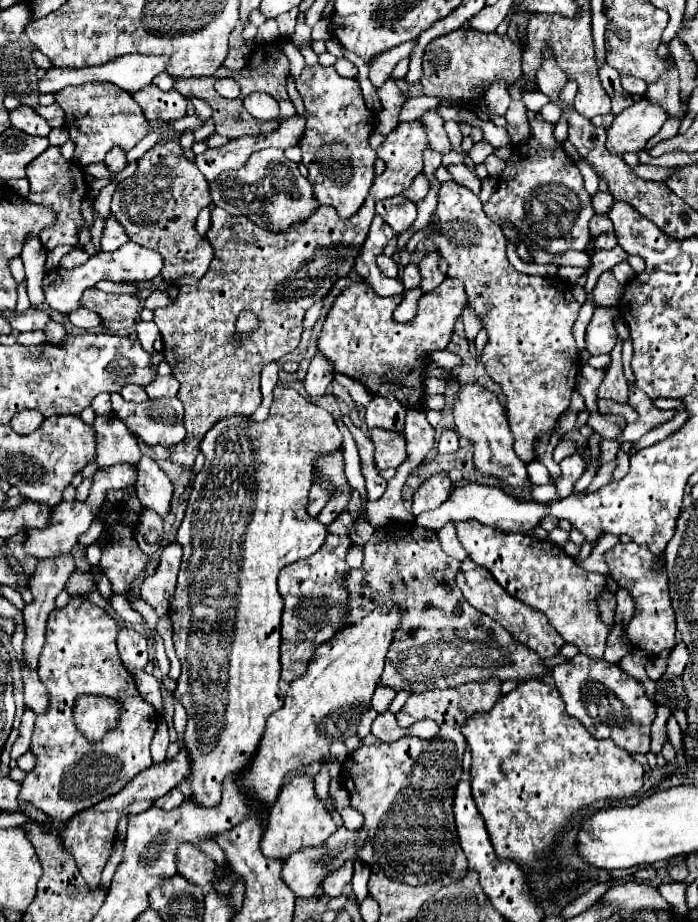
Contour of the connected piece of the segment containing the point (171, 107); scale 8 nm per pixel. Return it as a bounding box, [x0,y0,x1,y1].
[134,85,186,119]

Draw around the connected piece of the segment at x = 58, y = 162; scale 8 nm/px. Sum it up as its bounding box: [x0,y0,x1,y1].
[26,147,88,251]

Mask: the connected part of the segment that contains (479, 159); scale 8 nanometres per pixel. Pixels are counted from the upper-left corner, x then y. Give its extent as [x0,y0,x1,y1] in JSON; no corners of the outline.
[468,141,492,165]

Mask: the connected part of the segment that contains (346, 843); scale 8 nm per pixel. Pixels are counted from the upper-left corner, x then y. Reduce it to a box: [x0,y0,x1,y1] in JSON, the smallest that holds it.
[282,827,366,897]

